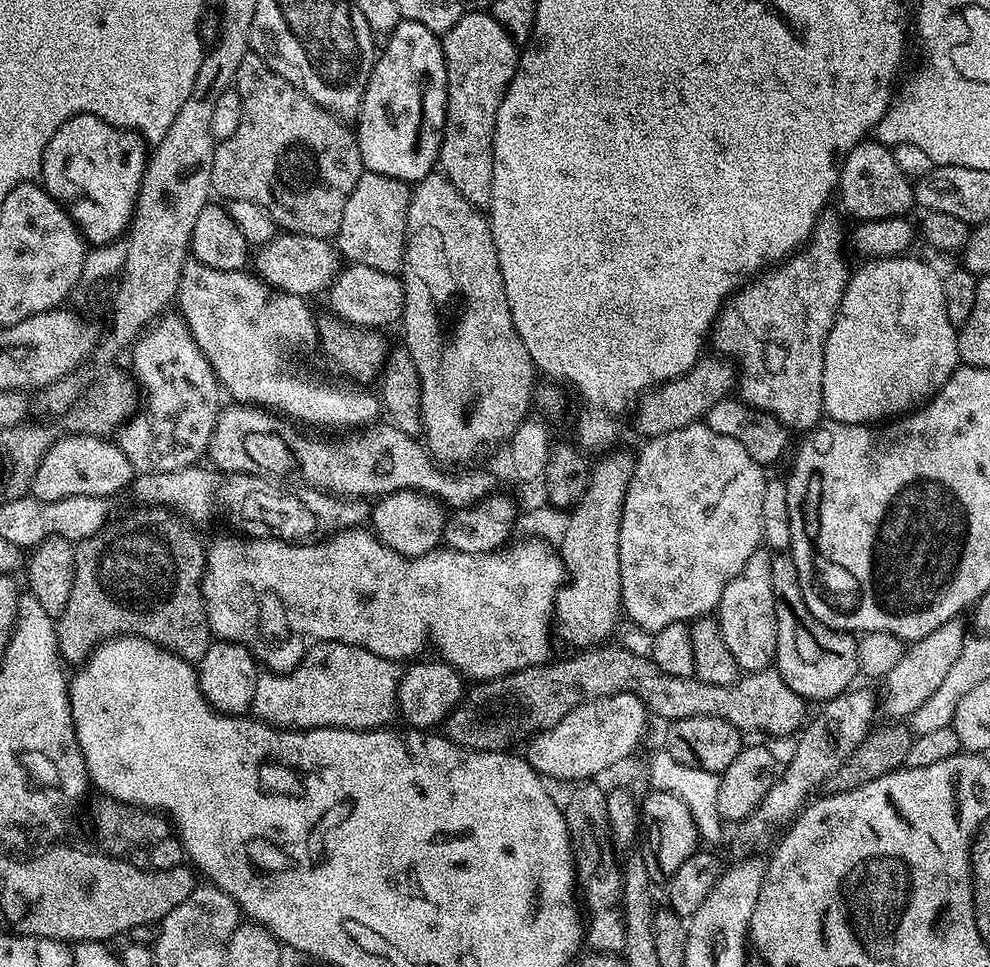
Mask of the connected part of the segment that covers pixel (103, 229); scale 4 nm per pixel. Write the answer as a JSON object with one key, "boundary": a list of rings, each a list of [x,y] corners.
{"boundary":[[[75,116],[56,131],[46,146],[40,167],[42,186],[67,208],[68,215],[89,245],[112,244],[125,235],[132,223],[132,211],[136,208],[138,190],[149,159],[145,141],[137,133],[115,128],[97,116]]]}

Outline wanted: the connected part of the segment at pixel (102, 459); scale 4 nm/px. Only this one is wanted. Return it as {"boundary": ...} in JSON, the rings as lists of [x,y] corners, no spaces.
{"boundary":[[[64,434],[51,444],[46,455],[41,458],[38,470],[34,474],[30,485],[31,495],[46,502],[54,502],[56,499],[71,498],[74,495],[90,495],[112,498],[115,492],[126,489],[133,483],[134,473],[126,454],[122,454],[119,443],[108,438],[98,436],[78,436],[75,434]]]}

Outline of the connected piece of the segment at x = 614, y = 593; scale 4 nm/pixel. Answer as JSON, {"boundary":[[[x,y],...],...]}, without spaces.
{"boundary":[[[609,450],[599,457],[600,460],[587,473],[584,496],[571,509],[568,516],[566,534],[558,547],[558,555],[564,564],[566,579],[556,595],[554,613],[554,632],[572,647],[572,650],[589,650],[603,645],[604,640],[616,628],[616,619],[621,619],[620,602],[620,523],[626,490],[636,465],[635,455],[630,451],[616,452]]]}

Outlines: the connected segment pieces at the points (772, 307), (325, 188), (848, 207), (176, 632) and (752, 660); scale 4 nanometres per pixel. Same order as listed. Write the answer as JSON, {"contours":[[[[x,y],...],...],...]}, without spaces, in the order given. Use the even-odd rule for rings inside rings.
{"contours":[[[[832,210],[825,211],[816,222],[816,228],[807,244],[787,260],[771,270],[749,279],[743,288],[732,293],[720,307],[720,313],[712,323],[710,348],[738,366],[738,396],[751,408],[757,408],[773,416],[789,430],[797,428],[800,434],[821,423],[825,415],[822,402],[822,366],[826,354],[826,338],[836,321],[836,309],[840,307],[848,285],[850,267],[843,260],[846,248],[846,228],[840,225]]],[[[249,50],[246,58],[242,58],[242,66],[238,66],[238,74],[234,81],[234,91],[240,96],[242,102],[242,122],[238,122],[238,130],[230,134],[230,138],[219,141],[214,154],[214,170],[212,171],[212,190],[218,197],[225,196],[225,201],[231,202],[241,200],[242,202],[256,203],[262,210],[267,212],[269,218],[277,229],[286,232],[297,232],[313,236],[319,240],[328,240],[335,237],[336,232],[342,226],[342,214],[346,211],[346,201],[350,199],[350,194],[354,194],[354,186],[358,186],[358,178],[366,169],[362,162],[360,147],[356,141],[356,133],[345,121],[340,120],[334,114],[330,114],[318,102],[314,102],[302,90],[295,88],[286,78],[282,78],[275,70],[265,62],[263,55],[259,51]]],[[[865,138],[845,156],[844,165],[840,167],[838,200],[840,196],[841,206],[853,216],[853,221],[904,218],[914,208],[913,181],[908,181],[907,174],[900,169],[892,152],[895,151],[889,145],[875,138]]],[[[136,506],[133,512],[128,512],[124,520],[113,519],[107,526],[94,533],[90,537],[75,545],[76,565],[74,566],[74,586],[70,590],[70,602],[66,602],[66,610],[55,621],[56,641],[60,647],[61,661],[72,666],[79,666],[87,660],[95,648],[103,644],[106,640],[115,640],[118,636],[137,636],[143,640],[154,642],[159,648],[170,650],[176,656],[189,662],[198,662],[206,654],[208,647],[214,642],[214,637],[204,609],[204,595],[200,589],[201,582],[204,581],[204,566],[206,563],[206,544],[196,537],[197,530],[191,523],[186,522],[184,516],[177,514],[170,508],[153,506]]],[[[761,546],[746,558],[742,570],[722,590],[722,598],[718,609],[720,633],[726,642],[726,650],[734,654],[734,662],[738,662],[741,673],[762,672],[773,667],[776,658],[776,615],[774,614],[774,586],[770,586],[770,566],[773,553],[767,547]]]]}

